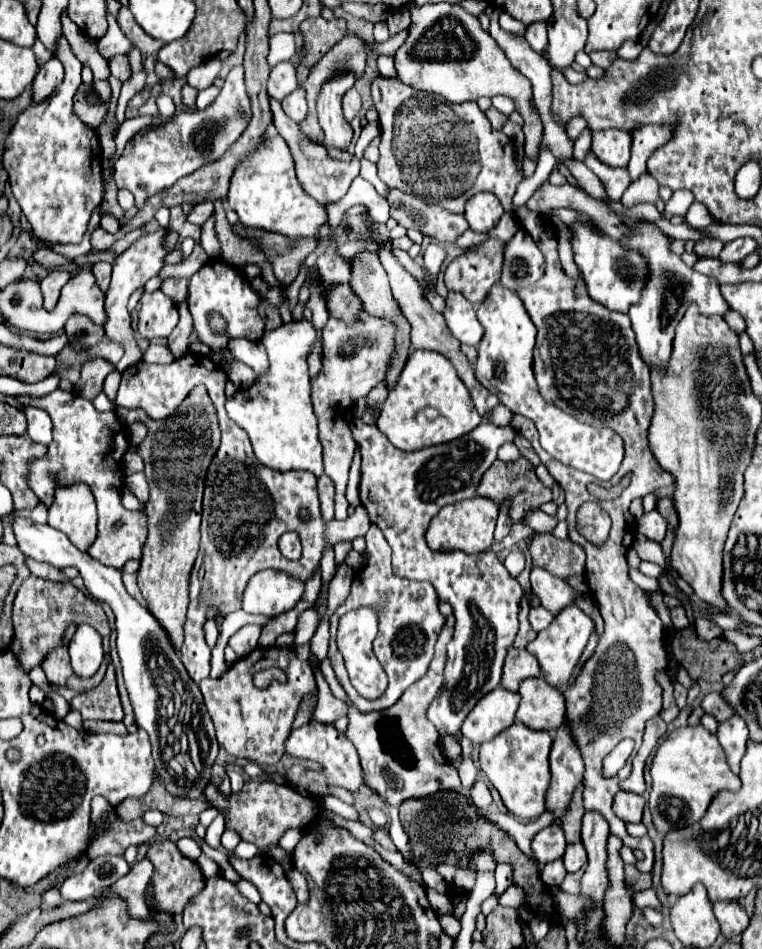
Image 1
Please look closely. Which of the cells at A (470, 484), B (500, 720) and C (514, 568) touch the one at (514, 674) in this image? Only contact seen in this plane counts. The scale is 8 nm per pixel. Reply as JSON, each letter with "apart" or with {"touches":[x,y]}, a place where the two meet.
{"A":{"touches":[503,665]},"B":{"touches":[507,689]},"C":"apart"}

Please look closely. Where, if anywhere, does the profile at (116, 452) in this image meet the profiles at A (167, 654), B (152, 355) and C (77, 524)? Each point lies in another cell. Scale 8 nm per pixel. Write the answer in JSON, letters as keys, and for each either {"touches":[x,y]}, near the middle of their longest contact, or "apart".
{"A":{"touches":[110,565]},"B":"apart","C":{"touches":[95,505]}}

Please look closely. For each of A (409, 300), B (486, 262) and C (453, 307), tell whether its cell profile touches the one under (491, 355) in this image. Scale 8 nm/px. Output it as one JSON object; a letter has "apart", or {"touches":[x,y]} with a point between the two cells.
{"A":{"touches":[484,386]},"B":{"touches":[487,293]},"C":{"touches":[480,325]}}

